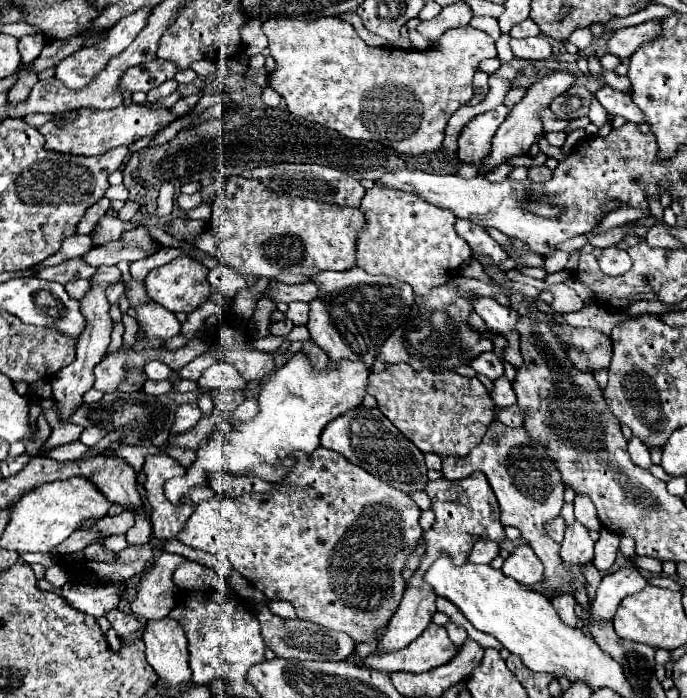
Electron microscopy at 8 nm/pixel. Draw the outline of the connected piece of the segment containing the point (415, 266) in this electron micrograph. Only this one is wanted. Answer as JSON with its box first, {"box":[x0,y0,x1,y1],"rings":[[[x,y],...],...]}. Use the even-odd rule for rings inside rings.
{"box":[357,186,471,296],"rings":[[[373,186],[371,190],[365,192],[359,210],[365,214],[367,224],[359,232],[359,240],[357,240],[357,266],[369,274],[385,274],[401,282],[407,282],[411,284],[417,296],[425,296],[433,286],[447,284],[451,278],[459,274],[457,270],[461,262],[471,258],[471,248],[467,248],[467,242],[453,228],[455,214],[451,214],[449,210],[437,208],[433,204],[427,204],[415,194],[383,188],[383,186]]]}

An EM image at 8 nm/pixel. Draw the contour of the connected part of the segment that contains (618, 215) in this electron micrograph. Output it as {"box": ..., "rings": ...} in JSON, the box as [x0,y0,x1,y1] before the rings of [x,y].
{"box":[596,208,650,232],"rings":[[[621,208],[608,213],[596,227],[599,232],[604,232],[612,228],[623,226],[628,222],[634,222],[650,215],[649,210],[641,208]]]}

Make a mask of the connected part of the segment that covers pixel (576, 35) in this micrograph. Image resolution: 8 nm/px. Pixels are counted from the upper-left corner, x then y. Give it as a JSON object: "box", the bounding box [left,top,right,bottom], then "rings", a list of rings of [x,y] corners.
{"box":[569,28,593,50],"rings":[[[583,28],[583,30],[575,30],[575,32],[569,36],[569,42],[573,42],[579,50],[583,50],[583,48],[589,46],[591,38],[593,38],[593,36],[591,36],[591,30]]]}

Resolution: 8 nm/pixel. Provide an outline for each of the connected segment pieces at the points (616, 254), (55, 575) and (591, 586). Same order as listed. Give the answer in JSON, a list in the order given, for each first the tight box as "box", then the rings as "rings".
[{"box":[599,246,631,276],"rings":[[[611,246],[611,248],[603,250],[603,256],[599,258],[599,266],[605,274],[619,276],[619,274],[625,274],[627,270],[631,270],[631,258],[627,252]]]},{"box":[45,564,69,588],"rings":[[[55,564],[51,566],[51,568],[47,568],[45,580],[47,580],[51,586],[60,588],[69,581],[69,575],[63,570],[61,564]]]},{"box":[583,564,601,600],"rings":[[[587,564],[585,568],[583,568],[583,574],[585,574],[585,580],[587,580],[587,584],[585,584],[585,588],[587,588],[587,594],[589,594],[589,598],[593,600],[593,596],[595,596],[595,590],[597,590],[597,586],[599,586],[599,582],[601,582],[601,572],[593,566],[593,564]]]}]

